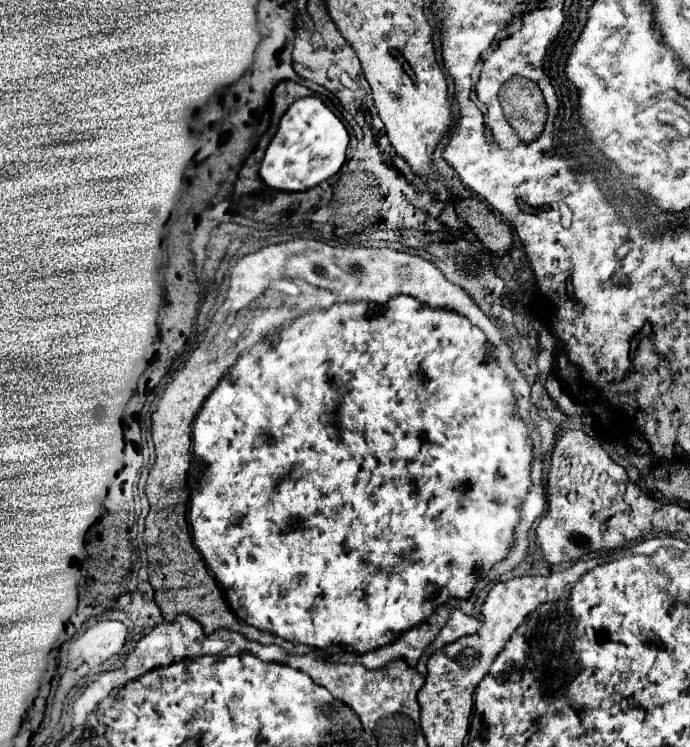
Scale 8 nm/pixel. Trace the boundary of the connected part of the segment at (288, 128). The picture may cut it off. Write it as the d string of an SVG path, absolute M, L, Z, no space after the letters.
M304 97L288 107L262 159L262 181L278 191L306 191L338 173L346 159L348 131L344 123L318 99Z

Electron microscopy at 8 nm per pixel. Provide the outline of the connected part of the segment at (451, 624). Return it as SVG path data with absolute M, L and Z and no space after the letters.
M454 609L454 611L450 613L448 623L444 625L444 629L440 631L440 635L436 637L436 641L434 641L434 643L424 651L424 655L420 657L420 661L418 661L418 665L416 665L416 671L418 671L420 675L426 675L426 661L430 659L432 653L436 653L436 651L442 649L444 645L448 645L448 643L452 643L452 641L456 641L456 639L460 639L460 637L464 637L464 635L474 635L480 627L482 627L482 621L480 621L478 617L470 617L470 615L462 613L460 609Z

